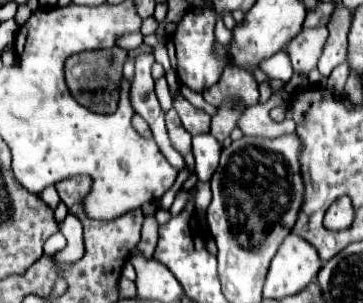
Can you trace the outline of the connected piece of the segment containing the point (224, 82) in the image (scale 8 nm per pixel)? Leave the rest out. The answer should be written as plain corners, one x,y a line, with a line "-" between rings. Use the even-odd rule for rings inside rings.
226,65
220,81
214,83
212,87
206,87
202,91
202,97
206,103
220,107
220,103
228,95
240,97
246,105
256,105
258,103
258,83
248,71
238,69
234,65

